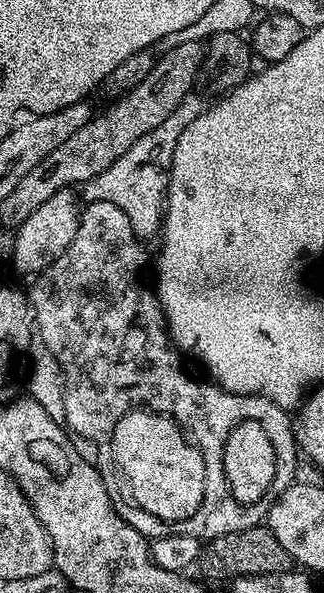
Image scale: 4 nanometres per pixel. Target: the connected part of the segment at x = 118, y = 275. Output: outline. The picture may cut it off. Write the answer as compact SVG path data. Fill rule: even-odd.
M91 200L88 201L82 207L81 210L81 221L79 222L79 230L75 230L75 238L71 238L71 246L67 246L67 250L63 250L63 254L58 256L56 260L50 263L49 267L45 269L44 272L40 273L32 281L33 284L33 296L31 292L31 312L34 317L36 317L37 326L37 336L38 339L42 340L42 344L48 351L51 351L55 363L61 368L61 375L64 379L64 396L65 396L65 416L64 423L67 425L68 431L70 433L82 436L85 440L90 440L93 444L98 444L99 447L104 448L101 452L103 459L107 460L108 464L100 465L100 472L102 478L106 481L112 481L112 476L115 476L115 468L112 463L114 459L113 451L110 448L110 444L113 441L113 431L116 428L116 424L123 418L123 416L130 409L134 407L138 402L136 400L149 400L157 391L165 392L165 400L169 404L173 404L173 411L171 411L171 416L173 420L180 425L182 429L194 432L197 436L217 436L221 432L221 427L225 424L225 416L234 416L233 420L240 422L243 420L257 420L262 424L263 430L268 434L271 442L273 443L274 450L277 457L277 471L276 471L276 481L275 488L277 492L282 492L287 490L293 485L293 483L298 479L297 476L297 456L299 460L299 445L297 443L297 438L295 435L295 424L291 419L290 413L286 409L279 407L275 402L271 402L266 396L260 394L242 394L239 392L226 392L224 388L219 387L219 385L210 382L208 379L196 380L193 376L188 376L187 373L181 369L182 357L179 355L178 349L174 347L171 343L171 337L167 331L166 325L163 323L163 313L161 311L161 305L157 303L157 297L152 291L149 292L147 289L141 285L141 280L137 275L141 272L141 267L145 264L145 252L141 249L142 241L139 239L136 232L133 231L131 222L127 218L127 214L123 214L123 210L119 210L119 206L115 206L111 202L103 202L102 200ZM81 320L97 320L97 344L88 344L84 340L85 332L80 328Z

